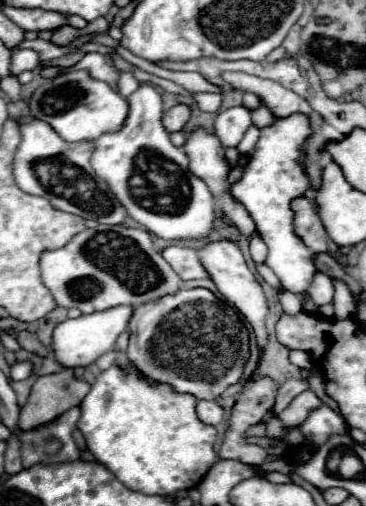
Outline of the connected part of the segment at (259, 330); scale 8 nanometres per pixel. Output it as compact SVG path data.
M219 240L219 242L207 242L201 250L199 250L199 258L205 266L205 270L209 272L211 280L217 284L219 292L223 294L225 300L229 300L233 306L239 308L241 314L245 314L245 318L251 322L255 336L257 336L257 344L259 348L265 348L267 344L267 330L265 330L265 314L267 314L267 302L261 290L261 284L257 282L255 274L247 268L245 258L239 250L239 246L231 240Z

